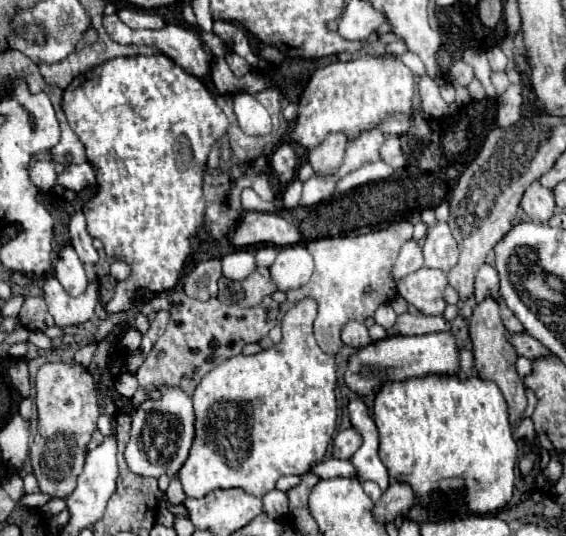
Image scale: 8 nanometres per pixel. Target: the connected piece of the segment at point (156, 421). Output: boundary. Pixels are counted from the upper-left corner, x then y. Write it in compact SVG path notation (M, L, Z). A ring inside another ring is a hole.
M159 386L161 398L147 398L133 414L131 436L125 450L127 466L133 474L159 478L163 474L177 476L185 464L195 438L193 398L179 386Z

